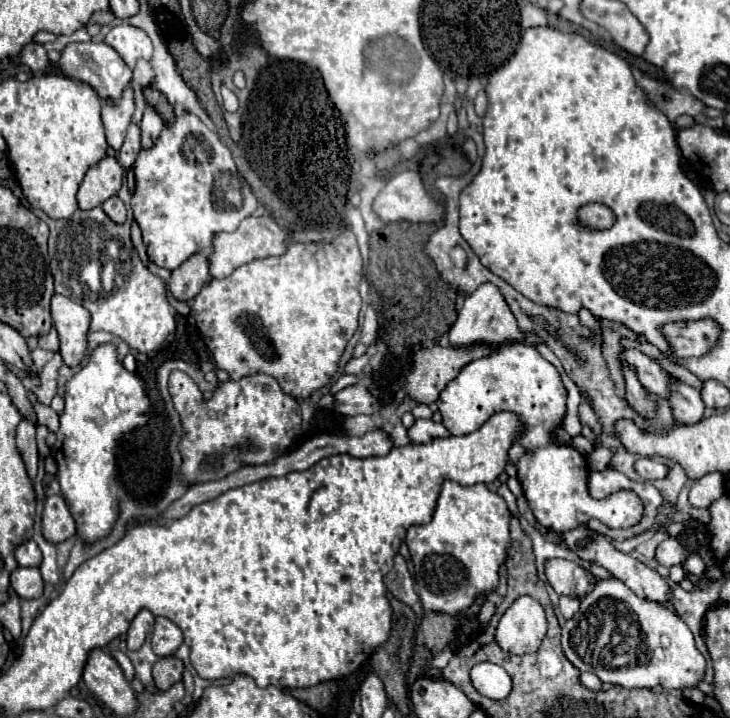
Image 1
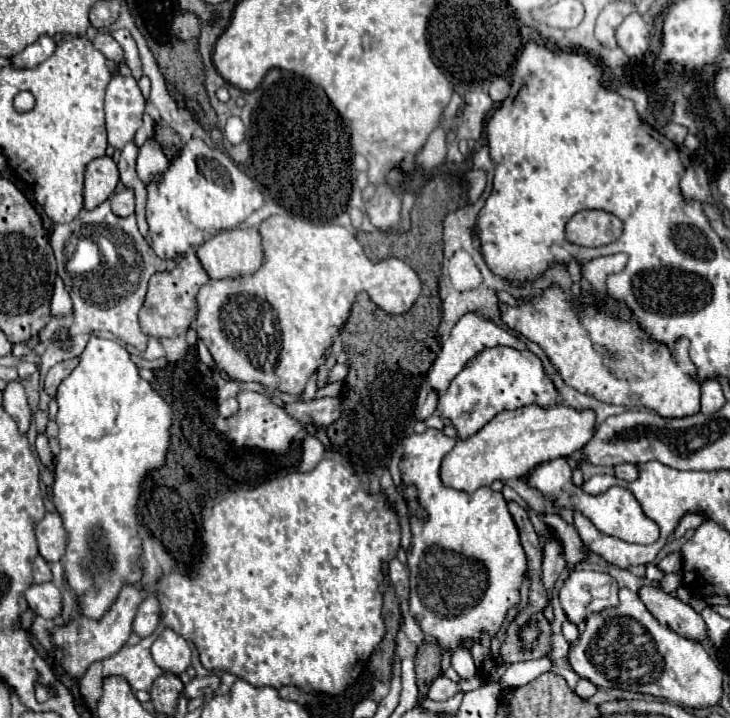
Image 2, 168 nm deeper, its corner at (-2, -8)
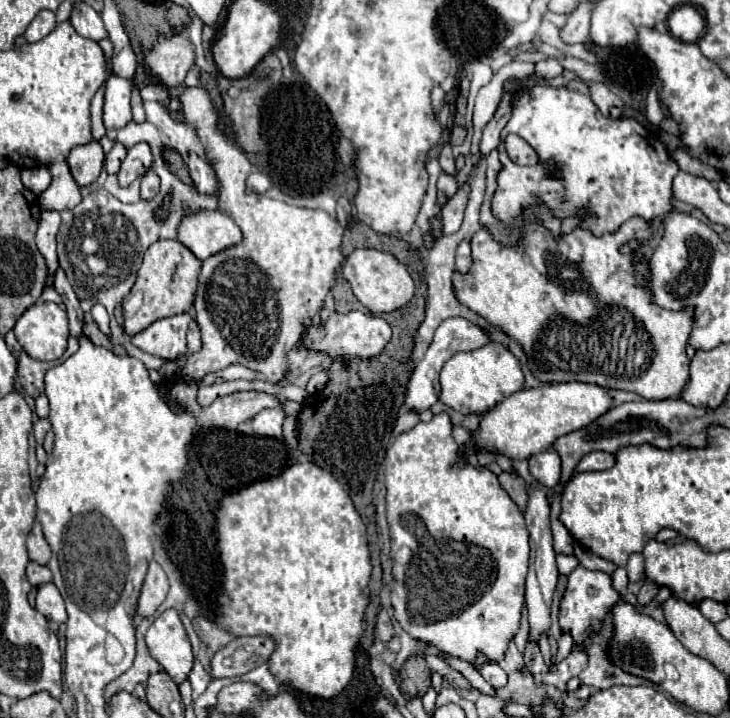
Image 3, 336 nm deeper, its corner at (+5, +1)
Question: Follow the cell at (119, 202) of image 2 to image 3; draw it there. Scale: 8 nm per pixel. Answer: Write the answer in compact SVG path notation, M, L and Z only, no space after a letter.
M137 143L129 149L125 161L121 163L121 171L119 171L119 185L129 187L137 177L141 177L149 167L151 167L151 147L147 143Z

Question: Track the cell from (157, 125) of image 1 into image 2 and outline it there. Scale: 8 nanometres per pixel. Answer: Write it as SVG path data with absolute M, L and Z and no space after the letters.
M152 136L144 142L144 146L140 146L138 152L138 176L140 180L152 182L154 178L160 178L166 172L168 166L168 158L162 152L162 146L158 144L158 140Z

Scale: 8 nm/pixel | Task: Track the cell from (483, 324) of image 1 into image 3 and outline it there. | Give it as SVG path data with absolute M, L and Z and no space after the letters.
M455 317L455 319L447 319L443 321L437 331L435 331L435 337L431 341L431 345L427 347L425 351L425 357L415 365L413 373L411 373L411 379L407 383L407 391L405 391L405 403L403 407L409 409L409 411L423 411L423 409L429 409L431 405L435 405L439 401L439 393L441 393L441 385L439 385L439 371L443 367L443 363L447 359L451 359L455 353L459 351L471 351L471 349L479 349L483 345L489 343L489 337L483 329L479 329L477 325L461 319L461 317Z

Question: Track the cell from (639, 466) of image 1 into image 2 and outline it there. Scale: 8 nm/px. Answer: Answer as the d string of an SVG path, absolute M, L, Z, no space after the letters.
M622 464L622 466L616 466L616 476L622 478L622 480L636 480L638 478L638 468L634 464Z

